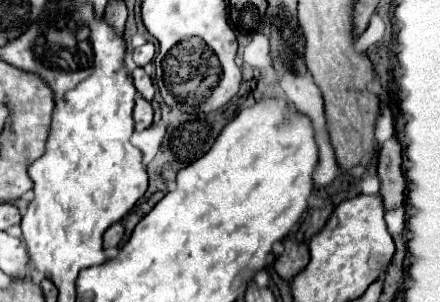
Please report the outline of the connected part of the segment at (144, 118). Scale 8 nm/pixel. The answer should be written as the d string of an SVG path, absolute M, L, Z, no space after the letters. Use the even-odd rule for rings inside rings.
M142 96L136 98L136 106L134 106L134 122L136 122L136 130L144 130L152 124L152 106L148 100L144 100Z

